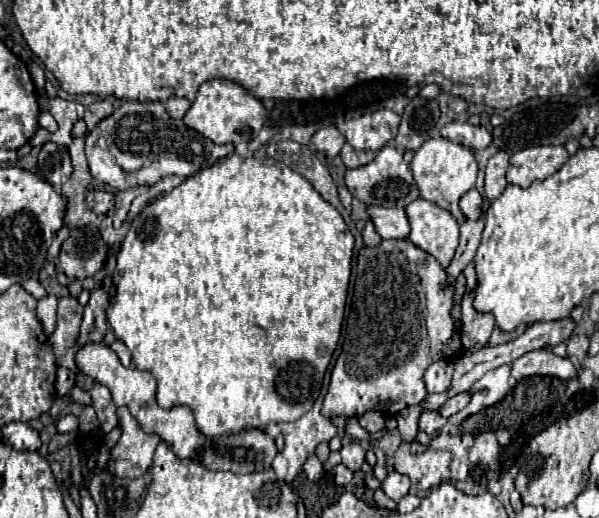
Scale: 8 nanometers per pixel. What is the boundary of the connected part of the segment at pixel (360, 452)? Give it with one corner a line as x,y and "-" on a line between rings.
346,441
344,447
342,447
342,451
340,451
340,455
342,455
342,463
350,471
360,471
360,467
364,463
366,451
362,449
362,445
358,441

